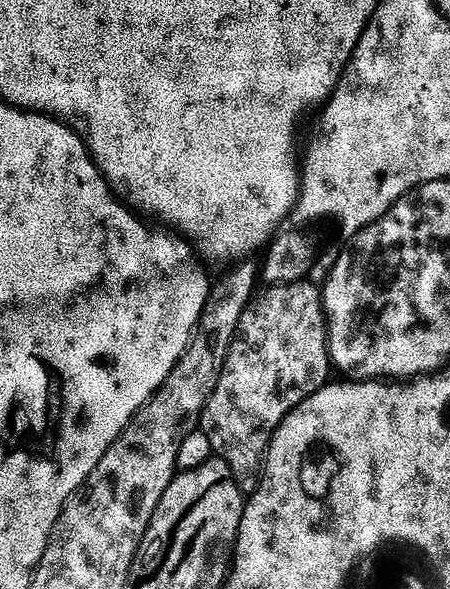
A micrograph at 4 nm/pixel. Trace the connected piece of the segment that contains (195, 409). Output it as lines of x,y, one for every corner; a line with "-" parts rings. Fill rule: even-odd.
198,341
191,345
162,389
138,411
121,439
108,448
104,460
100,460
84,490
98,490
98,494
102,494
102,490
108,489
108,482
114,482
114,486
126,488
126,495
118,498
119,504
126,502
126,506
138,514
142,505
147,503
148,509
156,512
161,498
179,473
180,444
199,429
202,412
207,409
222,375
225,354
222,350
218,350
218,354
210,354
206,348

